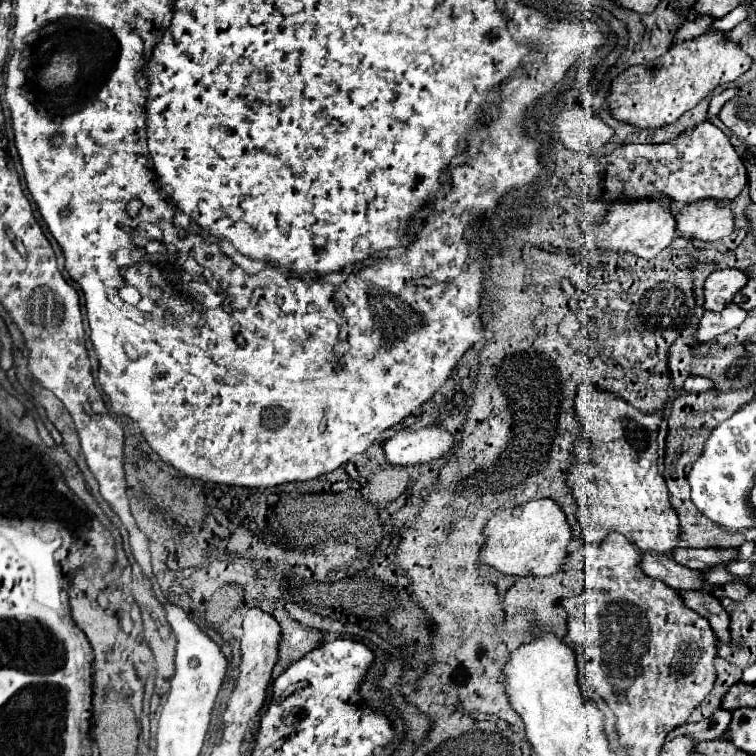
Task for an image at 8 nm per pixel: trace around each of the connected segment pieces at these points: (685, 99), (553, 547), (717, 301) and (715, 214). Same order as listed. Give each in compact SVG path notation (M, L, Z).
M721 32L709 36L697 36L693 40L673 44L663 56L623 70L611 80L607 94L607 110L619 122L635 128L661 128L673 124L683 112L691 110L699 100L713 92L713 88L737 80L751 66L749 54L745 54L735 42L725 42Z
M531 500L495 514L483 528L485 544L479 552L479 566L493 568L507 576L551 576L565 562L565 546L571 540L571 528L565 514L553 500Z
M737 268L717 270L709 274L703 284L703 294L705 294L703 308L711 312L721 312L721 308L725 308L725 304L733 300L733 296L745 286L747 280L749 280L747 274Z
M685 204L679 208L675 214L677 222L677 232L687 238L697 238L703 242L715 242L719 238L725 238L733 232L733 214L731 214L731 204L729 208L713 208L713 204Z

